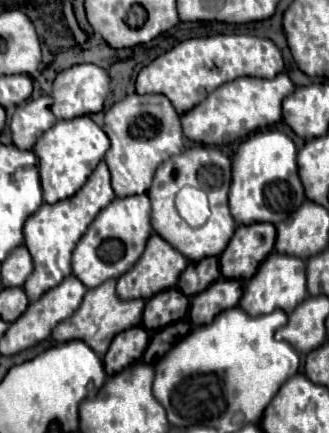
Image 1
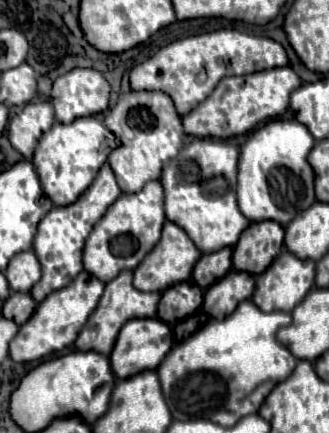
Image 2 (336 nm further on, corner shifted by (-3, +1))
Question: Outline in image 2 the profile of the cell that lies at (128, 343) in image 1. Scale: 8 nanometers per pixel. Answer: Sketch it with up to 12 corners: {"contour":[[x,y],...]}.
{"contour":[[132,319],[110,365],[118,379],[154,371],[172,349],[160,319]]}

